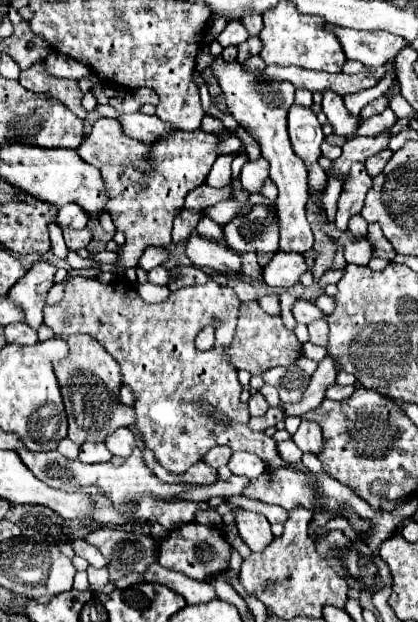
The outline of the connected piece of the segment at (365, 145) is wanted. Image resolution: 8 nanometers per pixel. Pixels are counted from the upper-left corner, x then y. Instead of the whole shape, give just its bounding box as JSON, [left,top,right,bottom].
[328,129,390,179]

